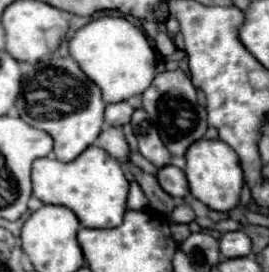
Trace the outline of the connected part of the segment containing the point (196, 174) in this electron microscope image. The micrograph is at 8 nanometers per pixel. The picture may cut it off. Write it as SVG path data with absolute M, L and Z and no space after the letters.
M197 140L193 148L185 154L187 168L185 176L189 180L191 194L209 206L215 212L229 212L239 204L241 188L243 188L243 172L237 160L237 154L221 140Z

